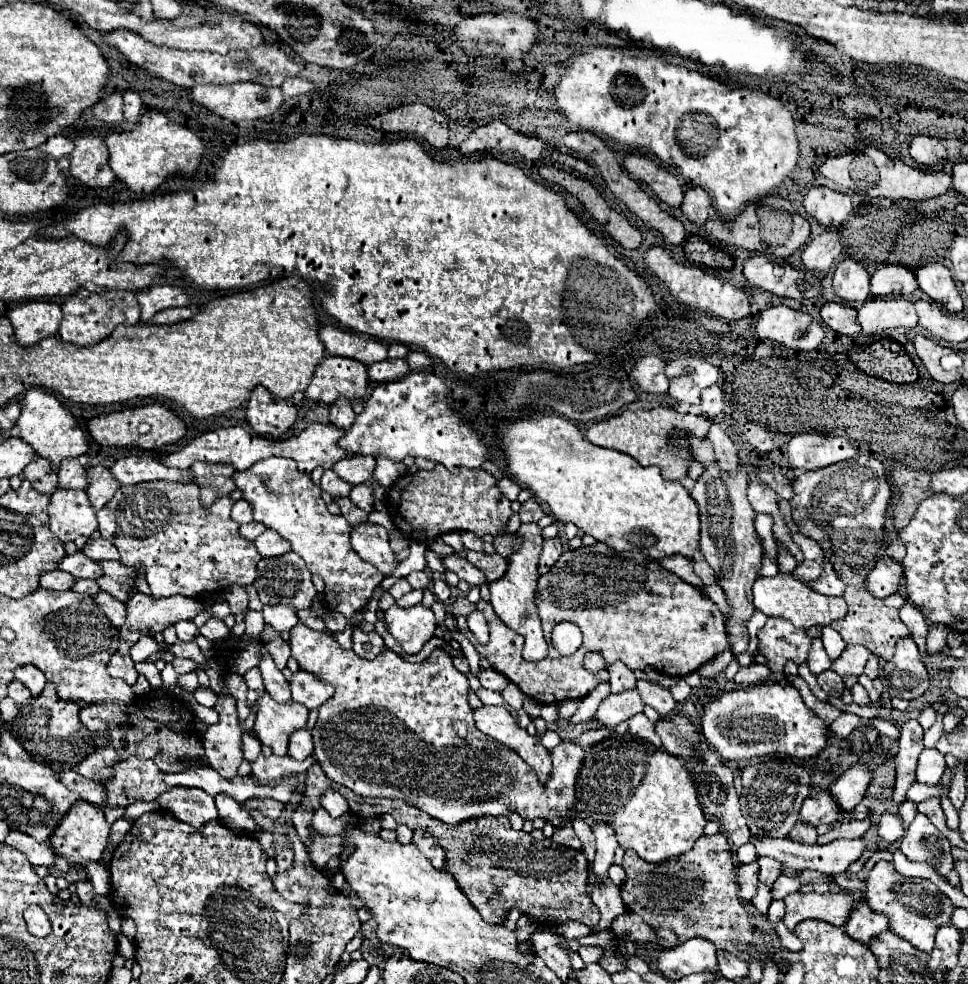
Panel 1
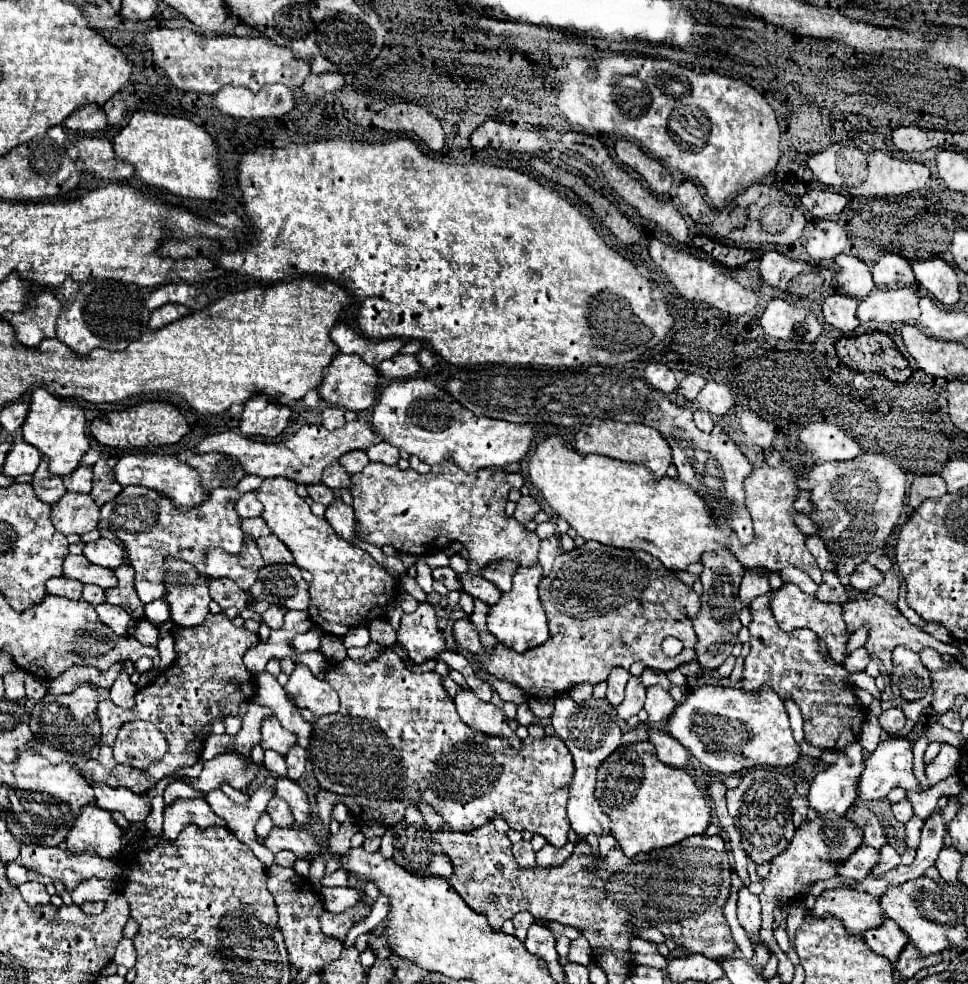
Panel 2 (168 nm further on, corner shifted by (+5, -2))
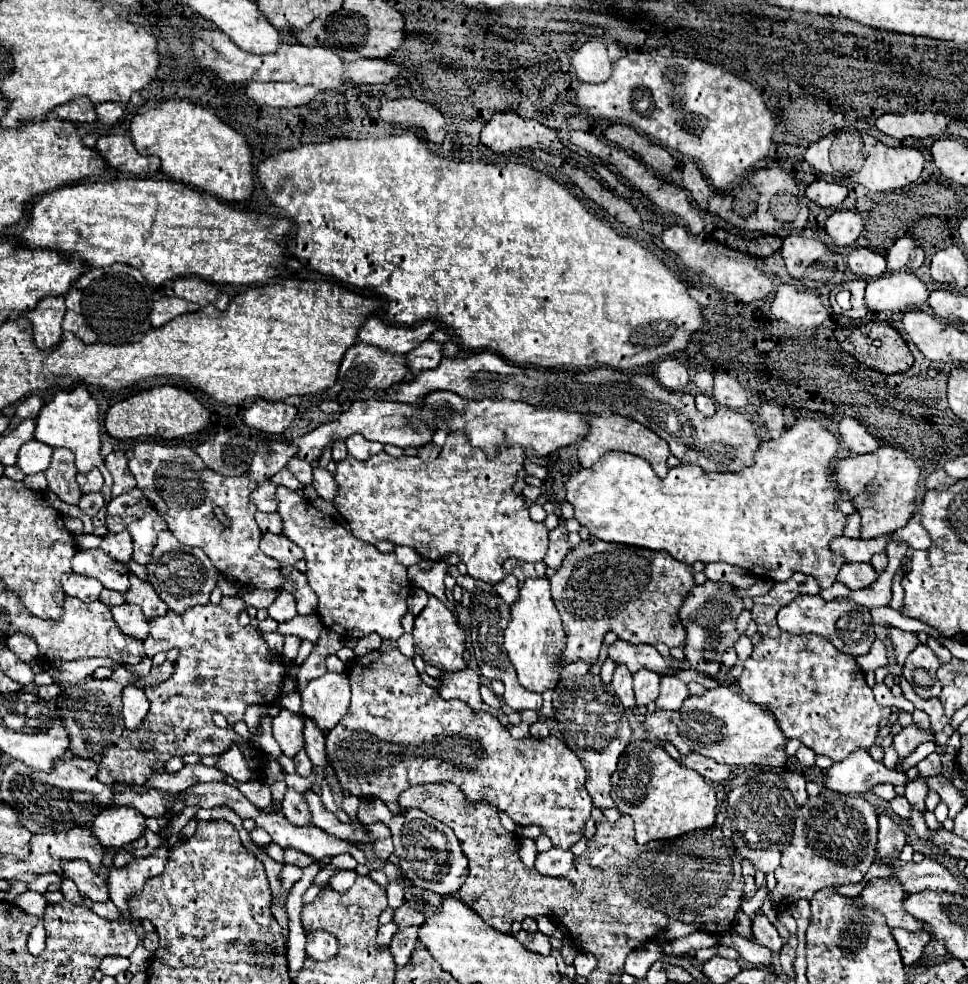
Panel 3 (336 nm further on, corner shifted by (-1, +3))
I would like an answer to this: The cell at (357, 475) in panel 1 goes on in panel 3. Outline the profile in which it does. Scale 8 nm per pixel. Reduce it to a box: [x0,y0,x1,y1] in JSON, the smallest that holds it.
[345,435,383,461]

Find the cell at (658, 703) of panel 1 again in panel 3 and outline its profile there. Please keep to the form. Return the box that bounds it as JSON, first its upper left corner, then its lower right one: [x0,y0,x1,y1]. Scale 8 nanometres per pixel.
[657,675,691,711]

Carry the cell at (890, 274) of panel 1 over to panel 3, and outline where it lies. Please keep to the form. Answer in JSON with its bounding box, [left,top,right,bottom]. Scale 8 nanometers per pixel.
[887,235,925,269]

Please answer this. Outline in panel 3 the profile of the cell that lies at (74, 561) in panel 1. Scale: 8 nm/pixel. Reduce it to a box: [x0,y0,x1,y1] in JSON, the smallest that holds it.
[71,549,129,593]

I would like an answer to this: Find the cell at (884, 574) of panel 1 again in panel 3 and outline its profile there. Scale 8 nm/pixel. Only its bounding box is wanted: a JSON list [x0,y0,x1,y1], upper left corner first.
[837,563,877,589]

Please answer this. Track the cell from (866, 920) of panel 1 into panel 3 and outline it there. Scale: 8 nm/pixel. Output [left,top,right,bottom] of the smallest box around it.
[893,929,931,965]

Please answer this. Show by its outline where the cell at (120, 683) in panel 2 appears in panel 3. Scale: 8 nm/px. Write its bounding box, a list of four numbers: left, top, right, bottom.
[123,687,149,731]

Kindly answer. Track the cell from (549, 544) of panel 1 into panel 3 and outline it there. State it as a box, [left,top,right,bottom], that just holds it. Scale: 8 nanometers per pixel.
[545,529,571,569]

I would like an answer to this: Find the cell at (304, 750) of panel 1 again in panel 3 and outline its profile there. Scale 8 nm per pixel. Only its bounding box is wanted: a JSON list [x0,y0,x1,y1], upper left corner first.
[295,749,313,777]

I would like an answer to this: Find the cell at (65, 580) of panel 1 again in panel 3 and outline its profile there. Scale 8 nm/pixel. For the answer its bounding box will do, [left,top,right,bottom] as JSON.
[61,573,103,603]

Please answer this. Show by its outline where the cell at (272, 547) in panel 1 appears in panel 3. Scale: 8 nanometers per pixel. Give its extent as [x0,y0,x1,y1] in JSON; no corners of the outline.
[261,533,303,565]

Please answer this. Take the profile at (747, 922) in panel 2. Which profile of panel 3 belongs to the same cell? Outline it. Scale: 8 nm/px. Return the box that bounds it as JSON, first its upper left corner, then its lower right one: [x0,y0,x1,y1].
[753,913,783,953]

